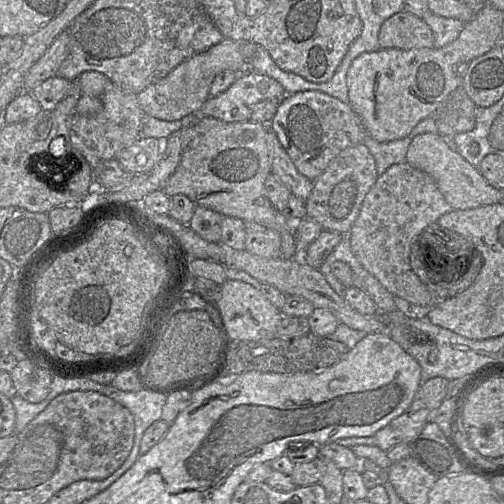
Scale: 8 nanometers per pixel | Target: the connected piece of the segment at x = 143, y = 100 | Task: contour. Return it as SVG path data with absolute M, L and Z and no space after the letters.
M224 37L218 44L193 55L176 66L167 76L139 92L138 103L147 115L165 121L180 120L185 116L198 114L203 103L209 98L213 79L225 70L241 74L248 71L248 61L241 52L240 42Z

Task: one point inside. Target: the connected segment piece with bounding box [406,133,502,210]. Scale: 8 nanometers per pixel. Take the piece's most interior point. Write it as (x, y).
(462, 185)

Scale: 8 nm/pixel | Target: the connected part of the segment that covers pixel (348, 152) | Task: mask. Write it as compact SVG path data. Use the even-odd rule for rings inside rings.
M363 143L344 149L329 162L326 169L313 181L313 188L305 200L306 218L317 222L323 230L348 235L360 212L365 196L377 178L375 159Z

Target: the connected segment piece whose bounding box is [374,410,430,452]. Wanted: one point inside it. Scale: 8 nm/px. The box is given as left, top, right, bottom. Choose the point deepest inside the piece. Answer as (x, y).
(405, 428)

